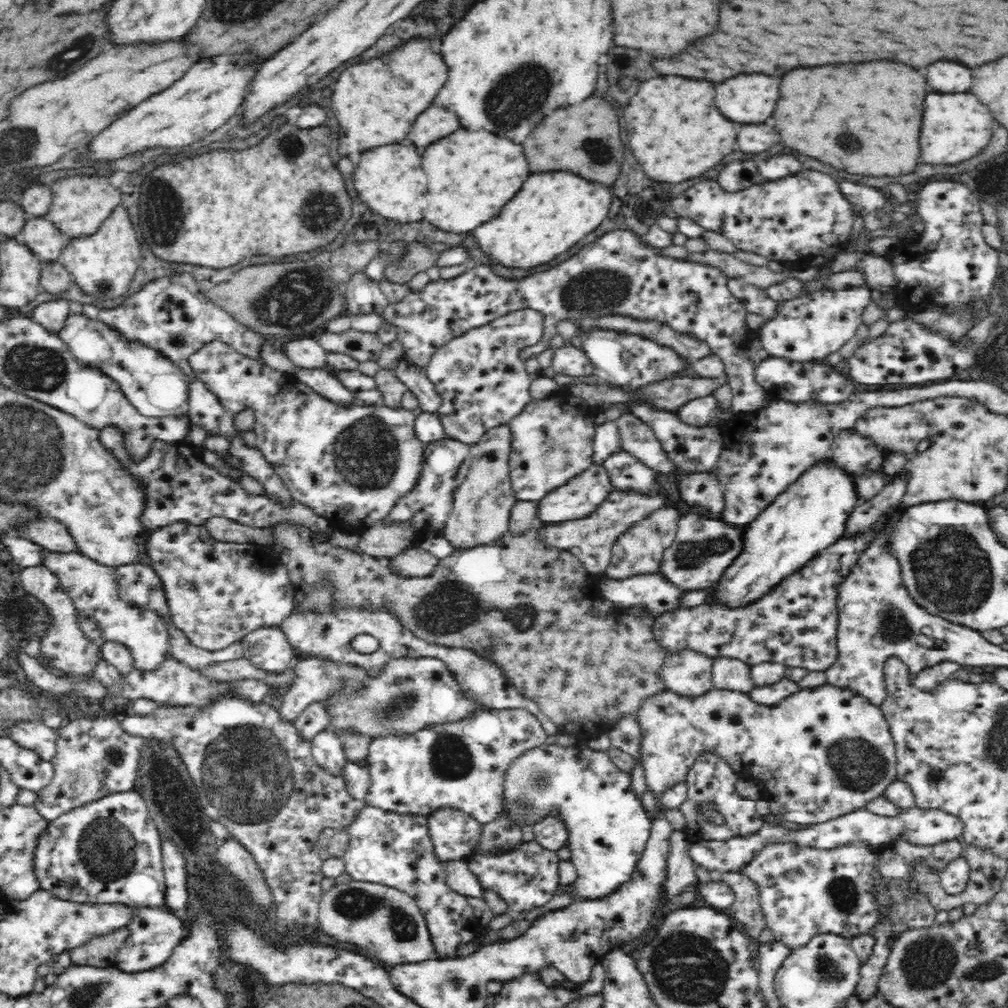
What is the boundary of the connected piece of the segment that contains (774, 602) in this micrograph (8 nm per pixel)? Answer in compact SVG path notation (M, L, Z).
M886 516L876 524L876 528L862 536L862 538L848 541L839 539L832 546L818 552L803 568L788 576L774 591L760 598L758 602L744 609L722 609L722 607L707 604L691 608L677 608L666 610L653 618L651 631L653 639L667 652L668 655L682 654L682 652L697 652L706 658L732 657L747 662L750 666L762 663L778 663L786 666L800 666L810 671L823 671L835 657L836 601L835 596L842 578L848 574L864 546L876 529L879 529Z

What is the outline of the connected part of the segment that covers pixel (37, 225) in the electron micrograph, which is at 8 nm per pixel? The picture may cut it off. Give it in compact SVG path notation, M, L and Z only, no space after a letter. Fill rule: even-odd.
M30 217L22 232L16 235L16 240L30 248L41 264L58 261L62 248L70 242L70 240L64 240L64 236L60 236L60 232L54 228L52 222L40 220L40 218L32 220Z

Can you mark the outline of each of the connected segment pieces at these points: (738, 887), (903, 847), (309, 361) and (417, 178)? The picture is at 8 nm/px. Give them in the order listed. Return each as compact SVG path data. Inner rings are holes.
M723 873L723 881L735 892L734 904L727 910L736 921L743 925L748 934L758 939L760 932L768 927L766 922L766 911L762 905L761 888L756 879L752 879L752 875L748 873Z
M959 839L942 841L932 846L918 846L904 840L896 840L871 847L871 852L875 856L871 870L875 876L879 876L879 879L871 886L869 896L871 896L873 906L875 906L877 921L869 930L869 934L874 938L874 946L872 946L870 956L861 966L862 978L858 982L858 994L856 996L858 999L864 1002L875 995L880 995L878 988L880 978L896 940L904 932L928 928L936 923L935 916L938 910L930 898L932 894L936 894L938 876L952 860L962 857L964 847L964 842ZM918 866L928 872L928 878L931 881L931 891L928 893L918 883L918 877L916 877Z
M302 336L286 344L287 355L300 369L316 370L328 366L328 351L318 342L317 338Z
M392 144L366 152L354 170L356 194L366 206L392 222L420 222L424 218L424 172L416 148Z

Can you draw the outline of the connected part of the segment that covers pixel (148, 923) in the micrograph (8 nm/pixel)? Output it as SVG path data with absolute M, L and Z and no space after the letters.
M153 908L138 909L138 916L128 924L128 927L132 929L132 936L120 948L114 966L125 973L146 972L162 966L185 938L185 930L178 917Z

